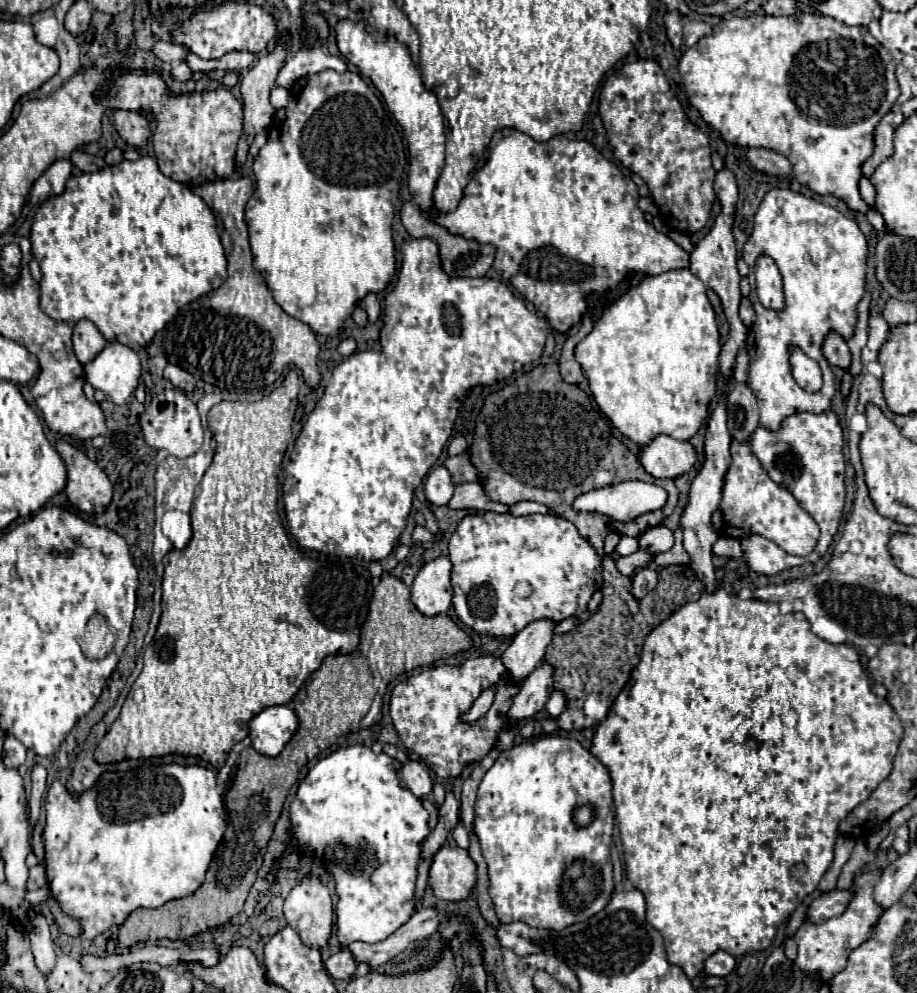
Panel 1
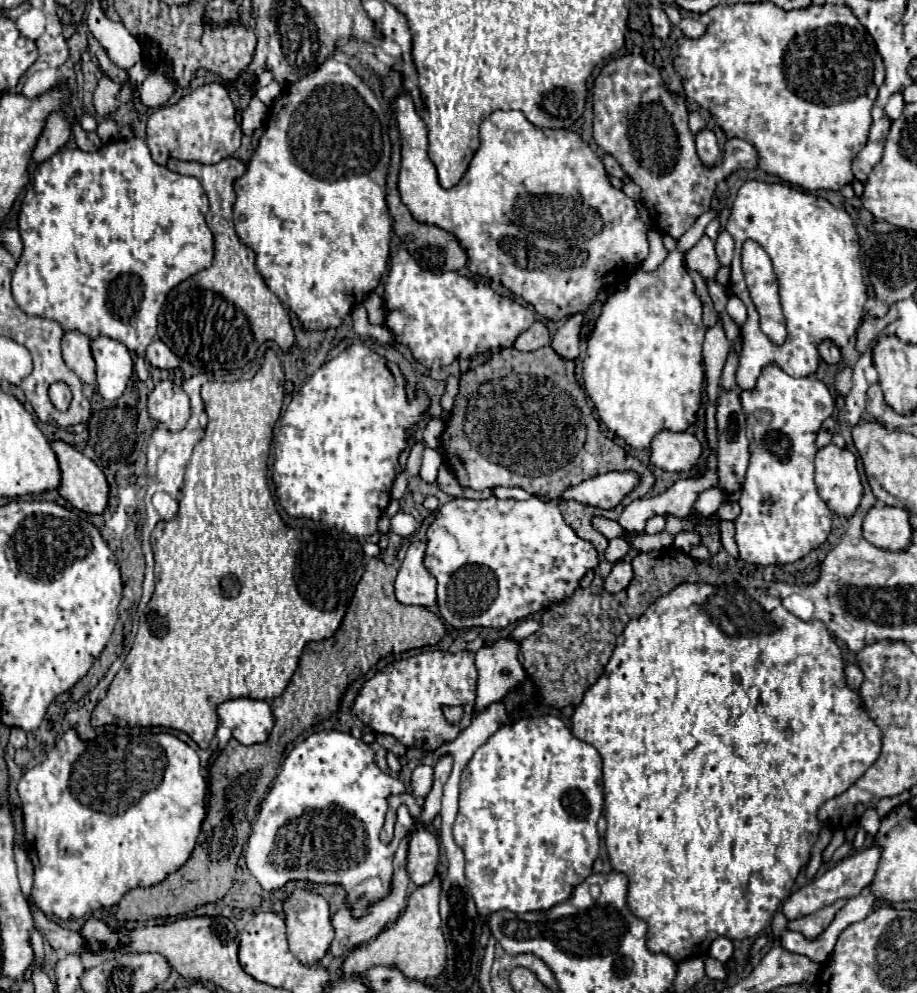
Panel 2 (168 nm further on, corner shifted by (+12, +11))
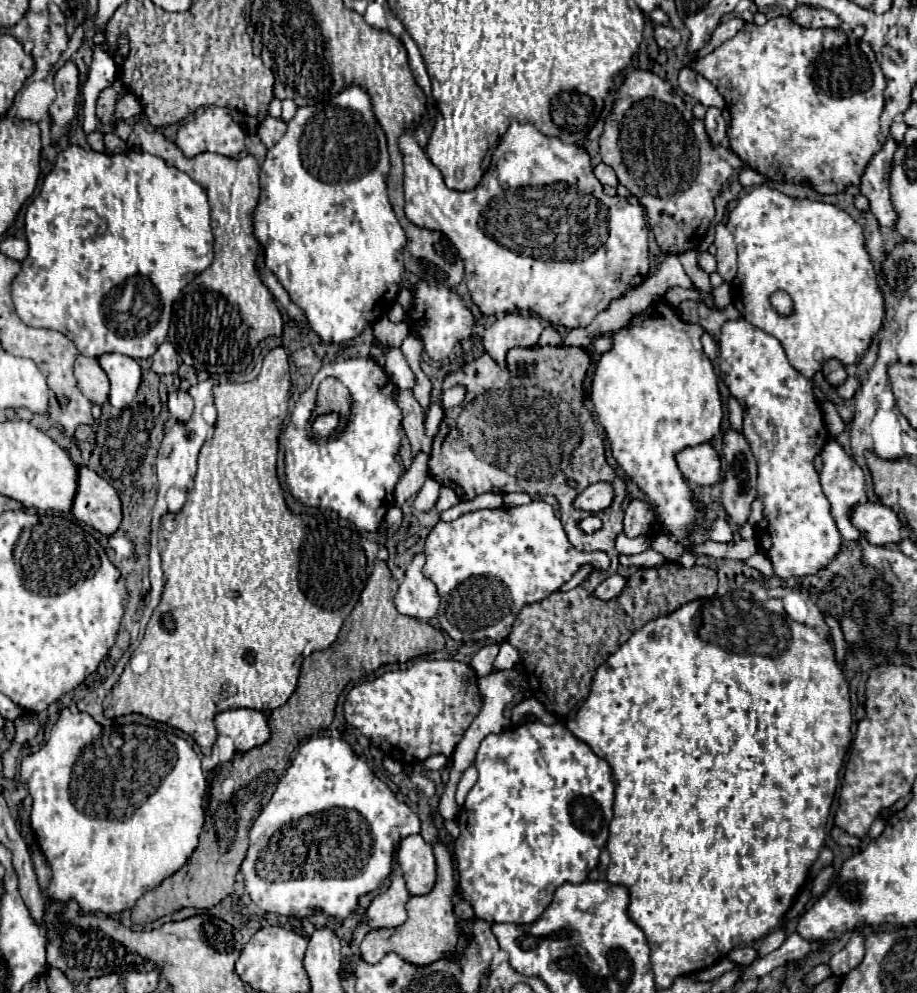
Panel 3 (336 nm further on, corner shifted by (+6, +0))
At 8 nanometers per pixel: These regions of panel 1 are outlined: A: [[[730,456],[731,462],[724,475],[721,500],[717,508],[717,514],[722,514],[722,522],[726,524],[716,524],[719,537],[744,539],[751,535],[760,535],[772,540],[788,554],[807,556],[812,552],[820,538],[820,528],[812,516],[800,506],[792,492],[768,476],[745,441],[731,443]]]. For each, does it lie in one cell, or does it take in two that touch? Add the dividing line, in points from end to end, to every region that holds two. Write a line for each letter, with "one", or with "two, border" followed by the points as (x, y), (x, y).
A: one

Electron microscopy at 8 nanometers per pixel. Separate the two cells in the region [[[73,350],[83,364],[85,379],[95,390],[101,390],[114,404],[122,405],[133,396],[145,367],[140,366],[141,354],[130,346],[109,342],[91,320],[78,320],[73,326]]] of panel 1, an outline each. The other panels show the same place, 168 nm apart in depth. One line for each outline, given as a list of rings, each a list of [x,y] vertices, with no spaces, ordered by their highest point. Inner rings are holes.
[[[78,320],[73,326],[73,350],[82,364],[96,358],[110,343],[91,320]]]
[[[110,342],[96,358],[83,364],[85,379],[90,382],[95,390],[101,390],[107,399],[112,400],[114,404],[122,405],[133,396],[134,389],[138,386],[140,377],[145,367],[140,366],[141,354],[134,351],[130,346]]]

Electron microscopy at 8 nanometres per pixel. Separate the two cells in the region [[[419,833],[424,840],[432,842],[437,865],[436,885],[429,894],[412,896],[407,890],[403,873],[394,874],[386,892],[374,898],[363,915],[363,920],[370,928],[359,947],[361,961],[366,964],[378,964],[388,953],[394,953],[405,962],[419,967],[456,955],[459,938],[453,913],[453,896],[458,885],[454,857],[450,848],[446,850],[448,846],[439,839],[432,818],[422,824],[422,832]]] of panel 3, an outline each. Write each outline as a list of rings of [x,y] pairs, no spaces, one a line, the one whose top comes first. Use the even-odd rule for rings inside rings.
[[[430,818],[422,824],[419,832],[424,840],[430,840],[436,857],[437,878],[436,885],[423,896],[411,896],[407,902],[407,919],[402,926],[391,929],[372,930],[362,940],[359,951],[361,961],[366,964],[378,964],[388,953],[394,953],[414,966],[427,966],[438,960],[454,957],[458,942],[456,918],[453,913],[453,896],[458,890],[456,879],[456,865],[450,848],[446,850],[437,834],[433,819]]]
[[[403,873],[394,874],[386,892],[380,893],[365,909],[363,920],[370,931],[402,926],[407,919],[407,902],[411,896]]]

